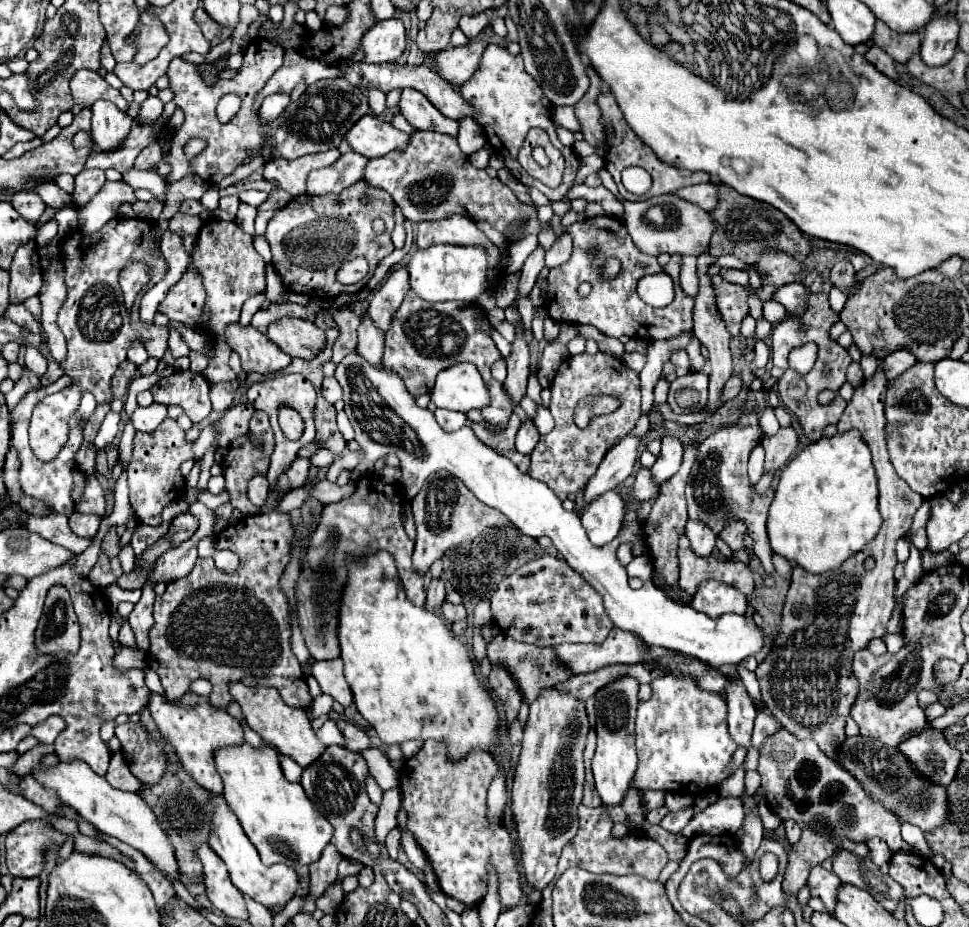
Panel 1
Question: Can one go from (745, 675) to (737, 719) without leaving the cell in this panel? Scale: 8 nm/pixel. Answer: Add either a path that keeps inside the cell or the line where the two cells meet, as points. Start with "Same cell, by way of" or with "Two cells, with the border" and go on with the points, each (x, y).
Two cells, with the border (736, 665), (740, 680), (744, 683), (755, 705), (757, 705)

